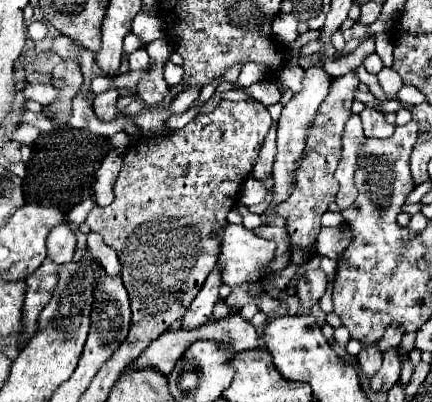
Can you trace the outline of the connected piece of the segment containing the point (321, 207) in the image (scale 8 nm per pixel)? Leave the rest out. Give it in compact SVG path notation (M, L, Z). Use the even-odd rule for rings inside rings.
M353 70L341 78L333 78L329 94L319 106L319 114L315 116L315 122L311 124L311 130L307 134L307 150L305 150L305 158L299 160L299 166L295 170L293 190L287 200L279 202L277 214L287 220L285 228L291 238L291 250L309 250L315 244L321 232L321 216L327 212L329 204L335 200L339 182L335 182L333 172L339 164L341 134L343 134L343 126L347 118L351 116L351 104L355 100L357 88L359 88L359 78Z

